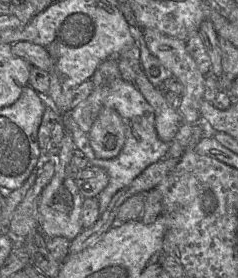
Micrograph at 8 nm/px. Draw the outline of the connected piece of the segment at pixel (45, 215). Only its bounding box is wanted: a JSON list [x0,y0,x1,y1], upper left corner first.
[39,129,84,241]

